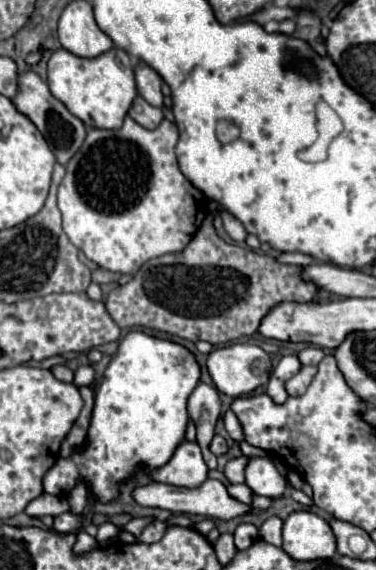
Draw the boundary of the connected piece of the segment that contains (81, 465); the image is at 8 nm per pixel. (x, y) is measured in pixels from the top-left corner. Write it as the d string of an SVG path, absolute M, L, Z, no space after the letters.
M130 331L118 345L116 355L108 363L102 381L96 391L92 421L88 429L86 443L72 453L68 459L58 459L54 467L44 475L44 491L50 495L66 497L70 489L84 479L92 485L94 497L98 501L112 501L118 497L118 483L138 471L138 465L146 465L150 469L162 467L170 455L176 451L178 443L184 439L184 431L188 425L186 399L194 391L200 381L200 365L192 351L184 345L152 337L144 331Z

